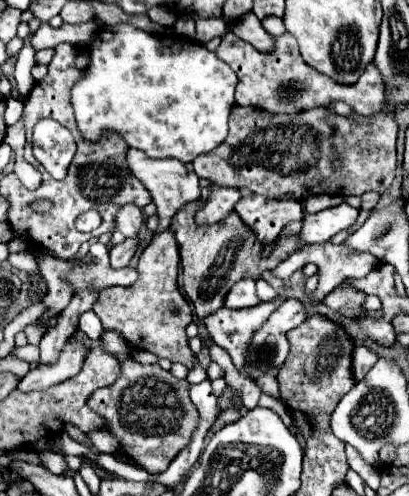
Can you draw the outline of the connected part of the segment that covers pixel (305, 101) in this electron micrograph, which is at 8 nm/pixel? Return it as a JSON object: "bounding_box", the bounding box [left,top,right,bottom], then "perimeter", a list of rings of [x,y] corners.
{"bounding_box":[216,32,388,116],"perimeter":[[[228,32],[226,36],[222,36],[222,44],[218,46],[216,56],[224,60],[238,76],[236,104],[240,106],[250,104],[270,114],[298,114],[310,108],[318,108],[318,106],[328,108],[334,102],[346,102],[358,114],[374,116],[382,112],[382,108],[388,104],[386,84],[374,62],[368,64],[368,68],[364,70],[364,74],[356,84],[336,84],[334,80],[330,80],[330,76],[320,74],[302,60],[296,38],[290,32],[284,32],[282,36],[274,36],[272,52],[258,52],[252,44]]]}

